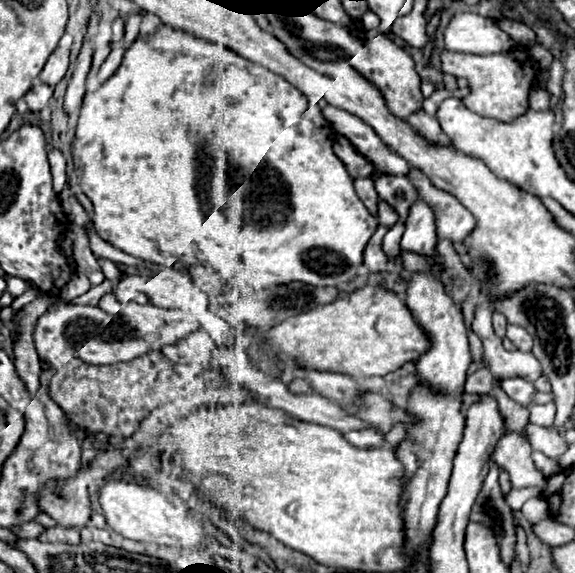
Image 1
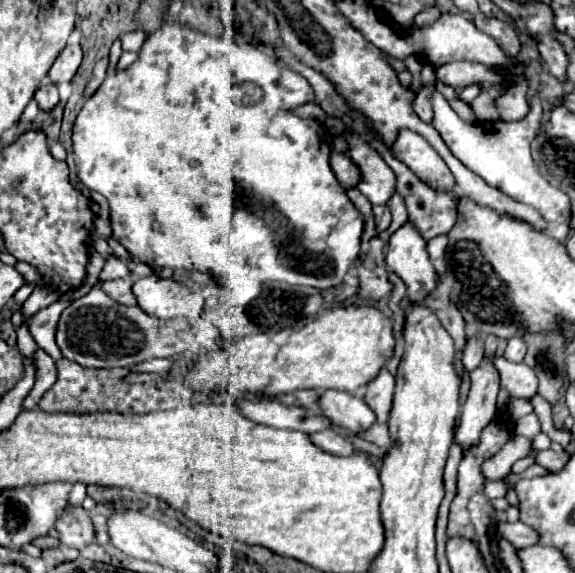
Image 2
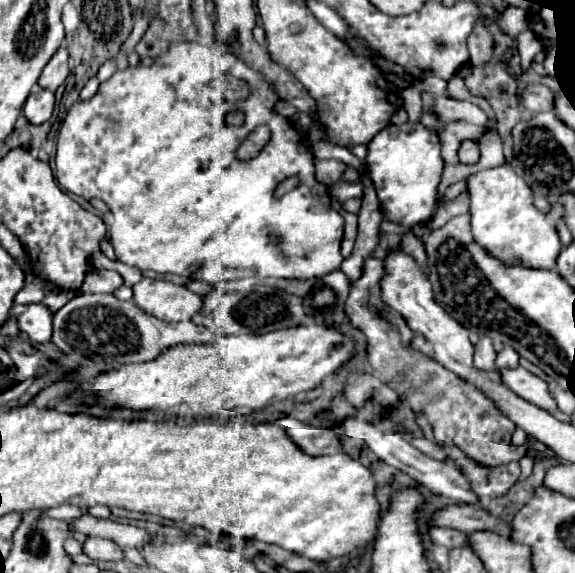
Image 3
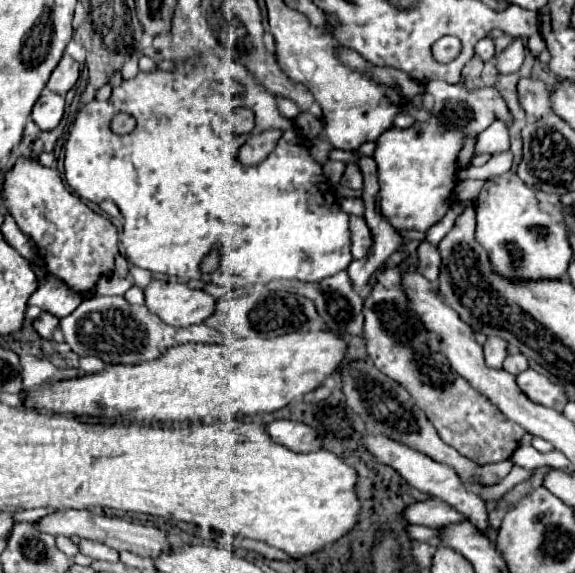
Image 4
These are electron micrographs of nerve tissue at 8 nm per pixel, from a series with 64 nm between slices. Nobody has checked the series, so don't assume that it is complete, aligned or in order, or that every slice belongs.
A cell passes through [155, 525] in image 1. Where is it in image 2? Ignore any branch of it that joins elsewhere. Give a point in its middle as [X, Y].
[137, 535]

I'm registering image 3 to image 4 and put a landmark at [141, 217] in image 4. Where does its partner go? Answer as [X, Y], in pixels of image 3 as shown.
[132, 215]

